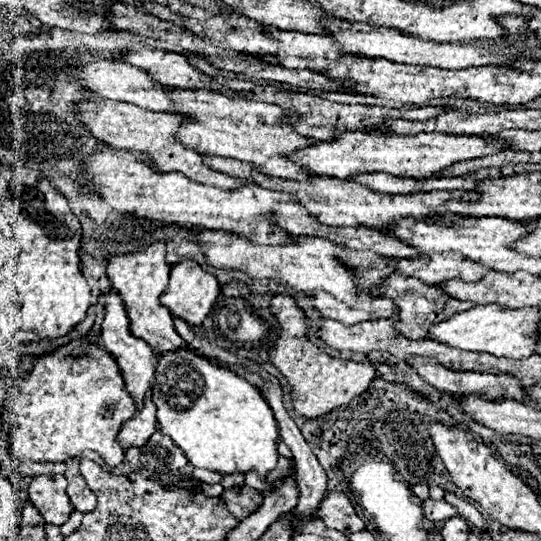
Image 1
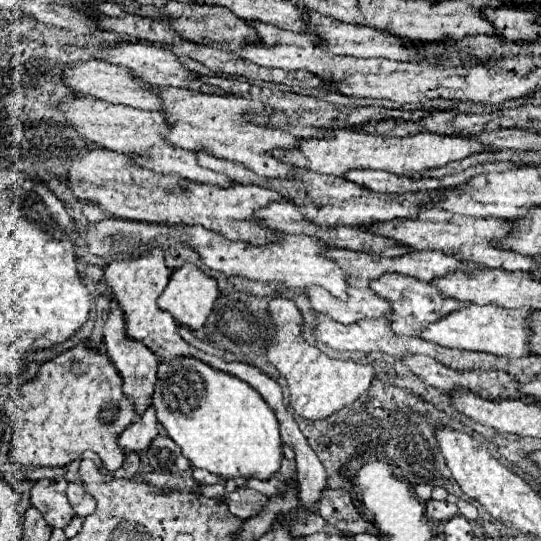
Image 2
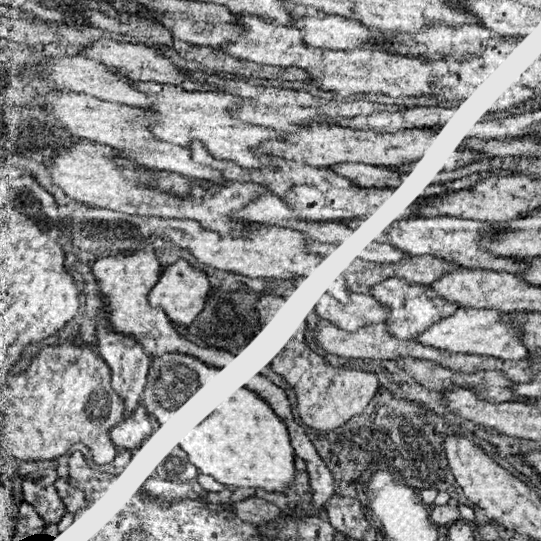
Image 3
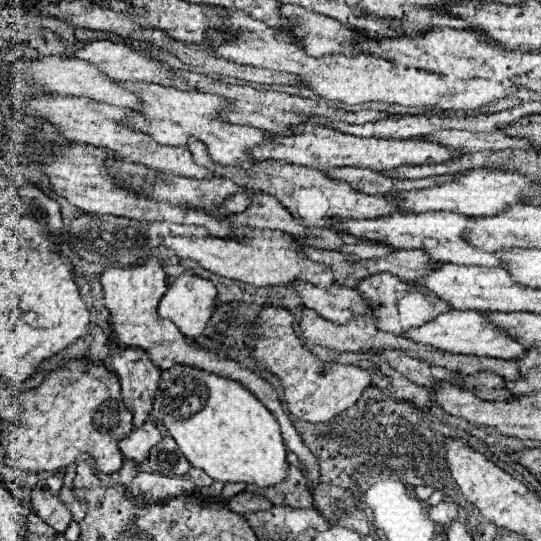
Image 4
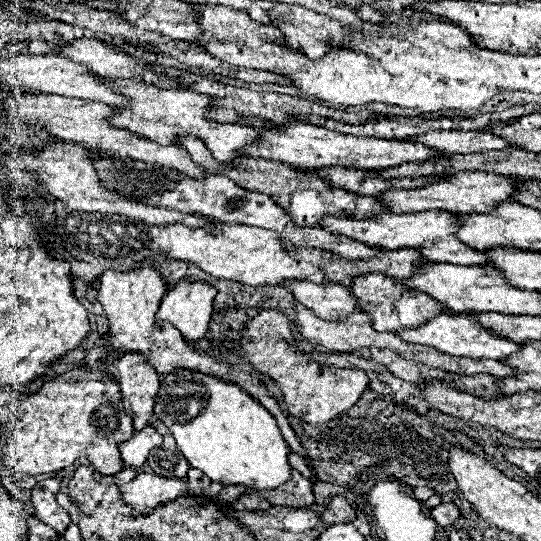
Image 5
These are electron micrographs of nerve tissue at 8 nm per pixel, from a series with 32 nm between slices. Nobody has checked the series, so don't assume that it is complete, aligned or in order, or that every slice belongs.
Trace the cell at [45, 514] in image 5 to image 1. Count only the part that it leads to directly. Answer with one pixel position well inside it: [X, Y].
[49, 494]

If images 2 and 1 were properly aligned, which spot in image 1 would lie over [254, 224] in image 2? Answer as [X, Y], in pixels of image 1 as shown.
[254, 224]

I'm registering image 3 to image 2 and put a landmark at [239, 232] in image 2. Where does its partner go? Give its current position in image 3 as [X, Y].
[234, 227]

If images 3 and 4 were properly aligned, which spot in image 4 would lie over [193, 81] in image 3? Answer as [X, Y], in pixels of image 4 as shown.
[195, 83]

